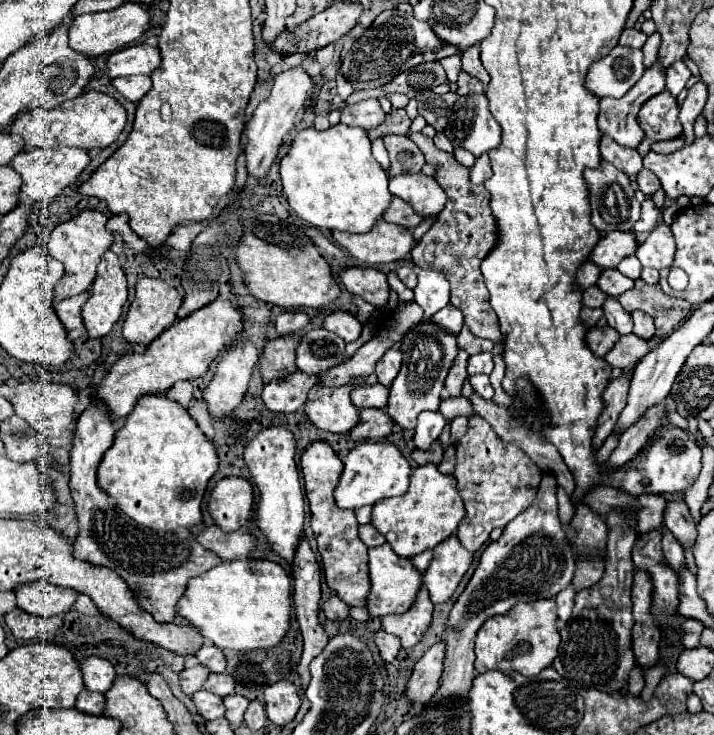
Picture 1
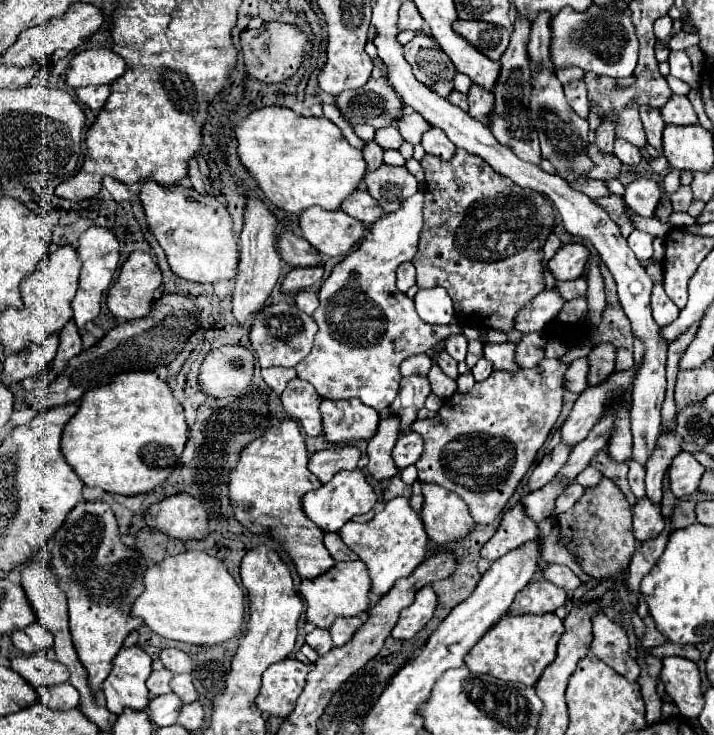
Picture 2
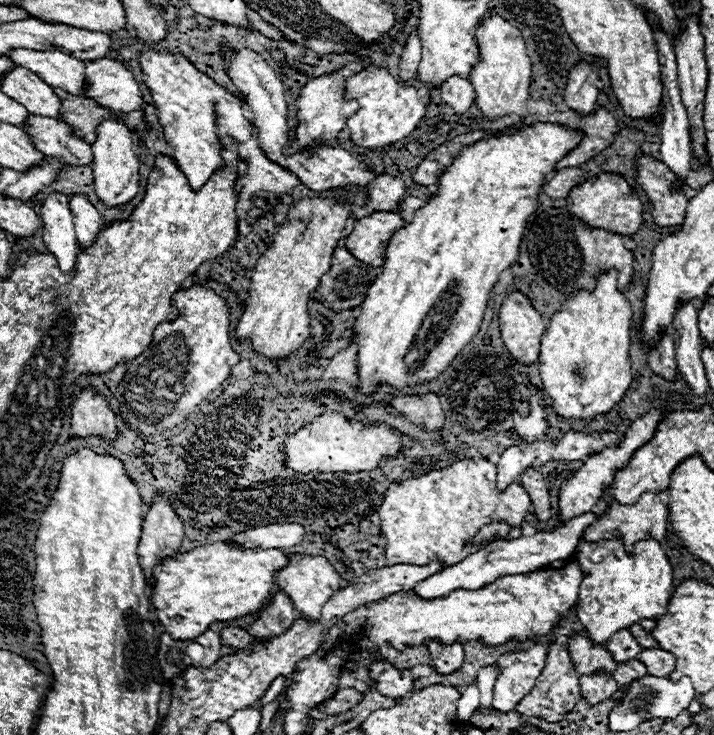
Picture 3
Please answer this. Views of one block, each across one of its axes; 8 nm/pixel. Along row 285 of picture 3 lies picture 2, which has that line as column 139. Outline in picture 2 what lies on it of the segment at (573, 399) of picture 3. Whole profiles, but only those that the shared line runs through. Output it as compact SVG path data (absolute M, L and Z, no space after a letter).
M198 550L168 556L146 570L144 586L144 592L132 606L132 616L142 618L156 634L202 646L222 644L240 636L244 624L244 592L220 558Z

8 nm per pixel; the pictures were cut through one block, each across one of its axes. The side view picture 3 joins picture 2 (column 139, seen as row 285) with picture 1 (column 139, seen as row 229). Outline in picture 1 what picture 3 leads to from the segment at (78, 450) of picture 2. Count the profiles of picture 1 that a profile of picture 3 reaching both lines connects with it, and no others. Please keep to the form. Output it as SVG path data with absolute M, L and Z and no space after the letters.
M164 394L142 396L136 408L126 416L122 428L116 432L114 444L106 450L98 466L98 484L138 524L156 532L174 532L178 528L192 528L202 522L202 498L210 478L218 470L218 456L214 444L200 432L186 408L168 400Z

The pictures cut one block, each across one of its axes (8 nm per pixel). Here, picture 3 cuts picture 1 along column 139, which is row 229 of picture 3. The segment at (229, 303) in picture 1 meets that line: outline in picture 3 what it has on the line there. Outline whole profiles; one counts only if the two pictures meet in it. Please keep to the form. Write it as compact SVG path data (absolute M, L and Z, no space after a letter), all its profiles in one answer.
M374 212L354 224L352 234L346 238L346 248L368 266L382 266L392 234L404 226L406 220L396 212Z

